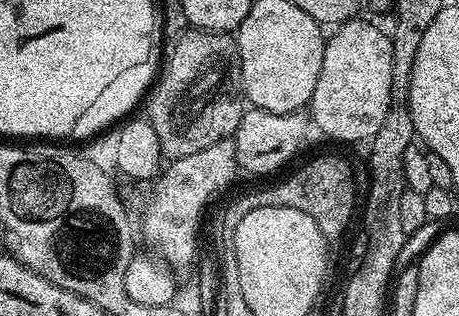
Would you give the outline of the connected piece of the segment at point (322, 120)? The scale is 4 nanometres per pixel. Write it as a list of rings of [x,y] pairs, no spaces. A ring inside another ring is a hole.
[[[353,18],[344,21],[335,29],[333,36],[327,37],[322,58],[322,70],[318,74],[318,86],[314,86],[310,105],[310,120],[316,124],[332,140],[364,140],[371,141],[378,130],[382,130],[382,122],[386,122],[386,114],[390,106],[390,90],[392,89],[392,36],[382,29],[375,28],[368,20]]]

